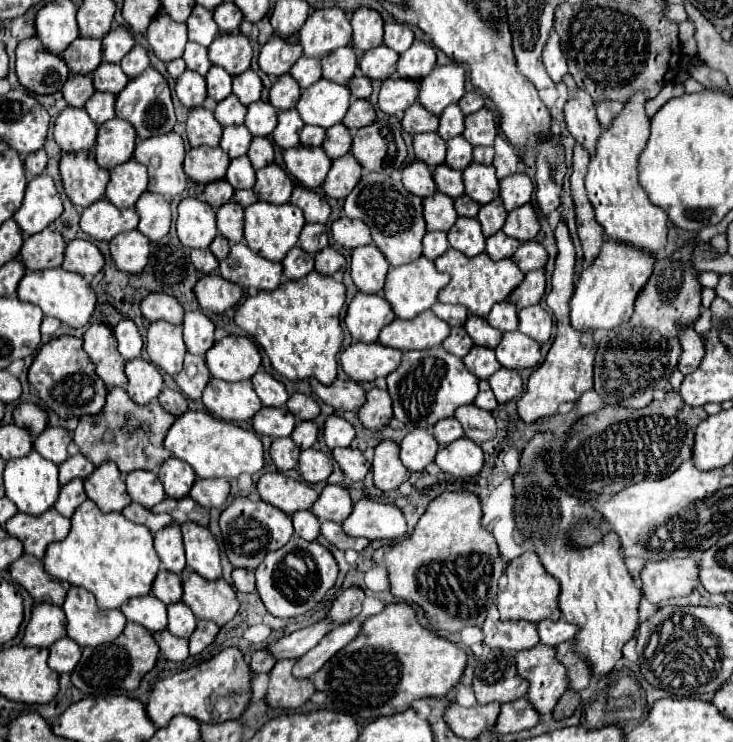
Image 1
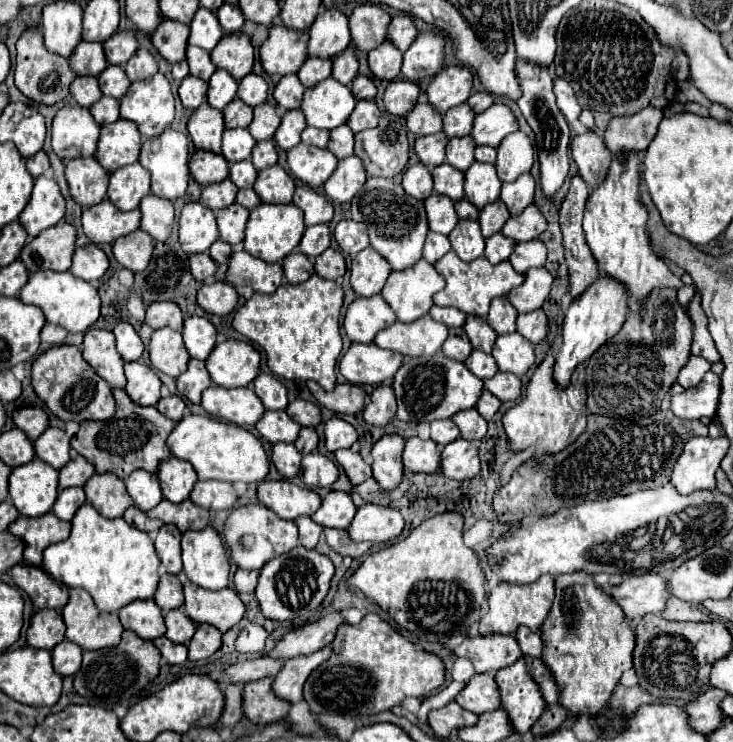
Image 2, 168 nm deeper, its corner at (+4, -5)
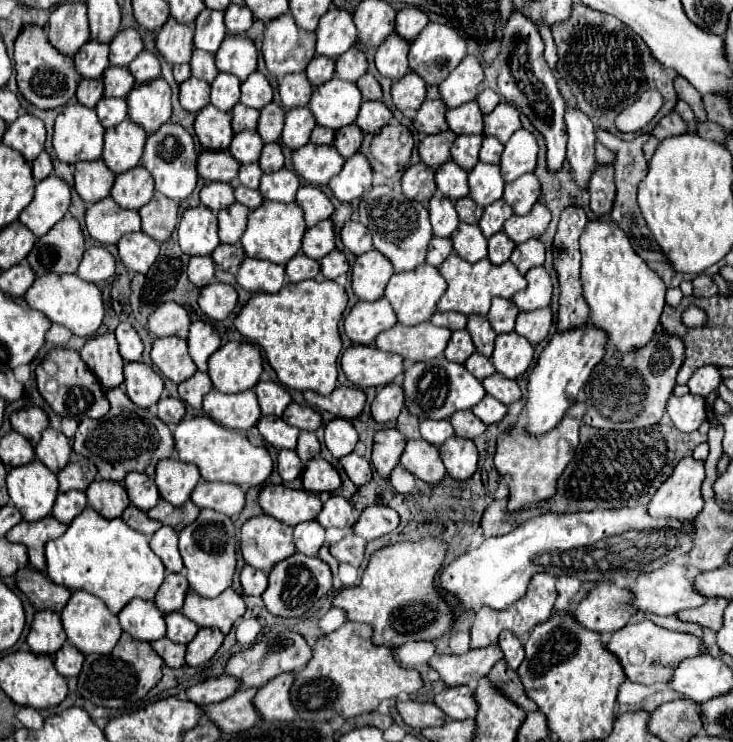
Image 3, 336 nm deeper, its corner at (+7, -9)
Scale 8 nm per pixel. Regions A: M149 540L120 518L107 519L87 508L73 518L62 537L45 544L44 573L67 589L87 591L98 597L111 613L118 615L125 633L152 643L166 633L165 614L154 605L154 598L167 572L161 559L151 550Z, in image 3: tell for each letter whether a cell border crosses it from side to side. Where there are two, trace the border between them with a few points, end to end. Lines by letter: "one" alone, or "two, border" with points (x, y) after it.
A: two, border (153, 600), (135, 597), (118, 614)

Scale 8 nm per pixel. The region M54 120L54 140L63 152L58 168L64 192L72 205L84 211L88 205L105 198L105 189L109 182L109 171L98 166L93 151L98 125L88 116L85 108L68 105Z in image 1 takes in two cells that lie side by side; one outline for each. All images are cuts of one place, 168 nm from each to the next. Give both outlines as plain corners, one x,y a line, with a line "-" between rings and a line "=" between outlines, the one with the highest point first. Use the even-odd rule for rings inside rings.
67,105
54,120
54,140
63,154
93,149
98,125
88,116
85,108
=
93,149
63,154
58,168
64,192
78,210
105,198
109,171
98,166

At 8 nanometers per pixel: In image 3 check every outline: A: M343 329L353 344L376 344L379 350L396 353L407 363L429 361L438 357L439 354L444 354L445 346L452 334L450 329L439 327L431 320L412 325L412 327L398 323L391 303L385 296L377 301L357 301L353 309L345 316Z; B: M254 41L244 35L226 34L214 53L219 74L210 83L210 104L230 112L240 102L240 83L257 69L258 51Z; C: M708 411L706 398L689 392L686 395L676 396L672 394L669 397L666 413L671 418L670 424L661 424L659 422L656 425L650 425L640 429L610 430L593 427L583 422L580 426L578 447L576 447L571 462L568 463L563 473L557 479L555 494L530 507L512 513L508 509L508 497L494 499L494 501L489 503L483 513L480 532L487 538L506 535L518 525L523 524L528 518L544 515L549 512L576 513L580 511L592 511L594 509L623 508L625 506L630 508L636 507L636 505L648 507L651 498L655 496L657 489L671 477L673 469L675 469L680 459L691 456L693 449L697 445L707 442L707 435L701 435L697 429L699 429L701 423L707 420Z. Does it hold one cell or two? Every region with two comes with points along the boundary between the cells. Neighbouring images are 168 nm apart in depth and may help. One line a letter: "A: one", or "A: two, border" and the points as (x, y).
A: two, border (397, 322), (383, 330), (374, 339), (374, 343)
B: two, border (220, 72), (230, 72), (241, 81)
C: two, border (671, 422), (681, 431), (696, 430)

